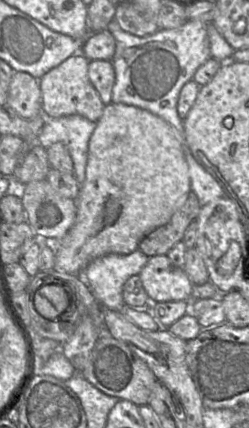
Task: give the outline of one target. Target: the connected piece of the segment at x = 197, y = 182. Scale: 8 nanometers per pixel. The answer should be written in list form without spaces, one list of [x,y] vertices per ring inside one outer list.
[[[185,140],[184,155],[189,170],[190,188],[197,196],[201,206],[226,195],[217,180],[194,159]]]

